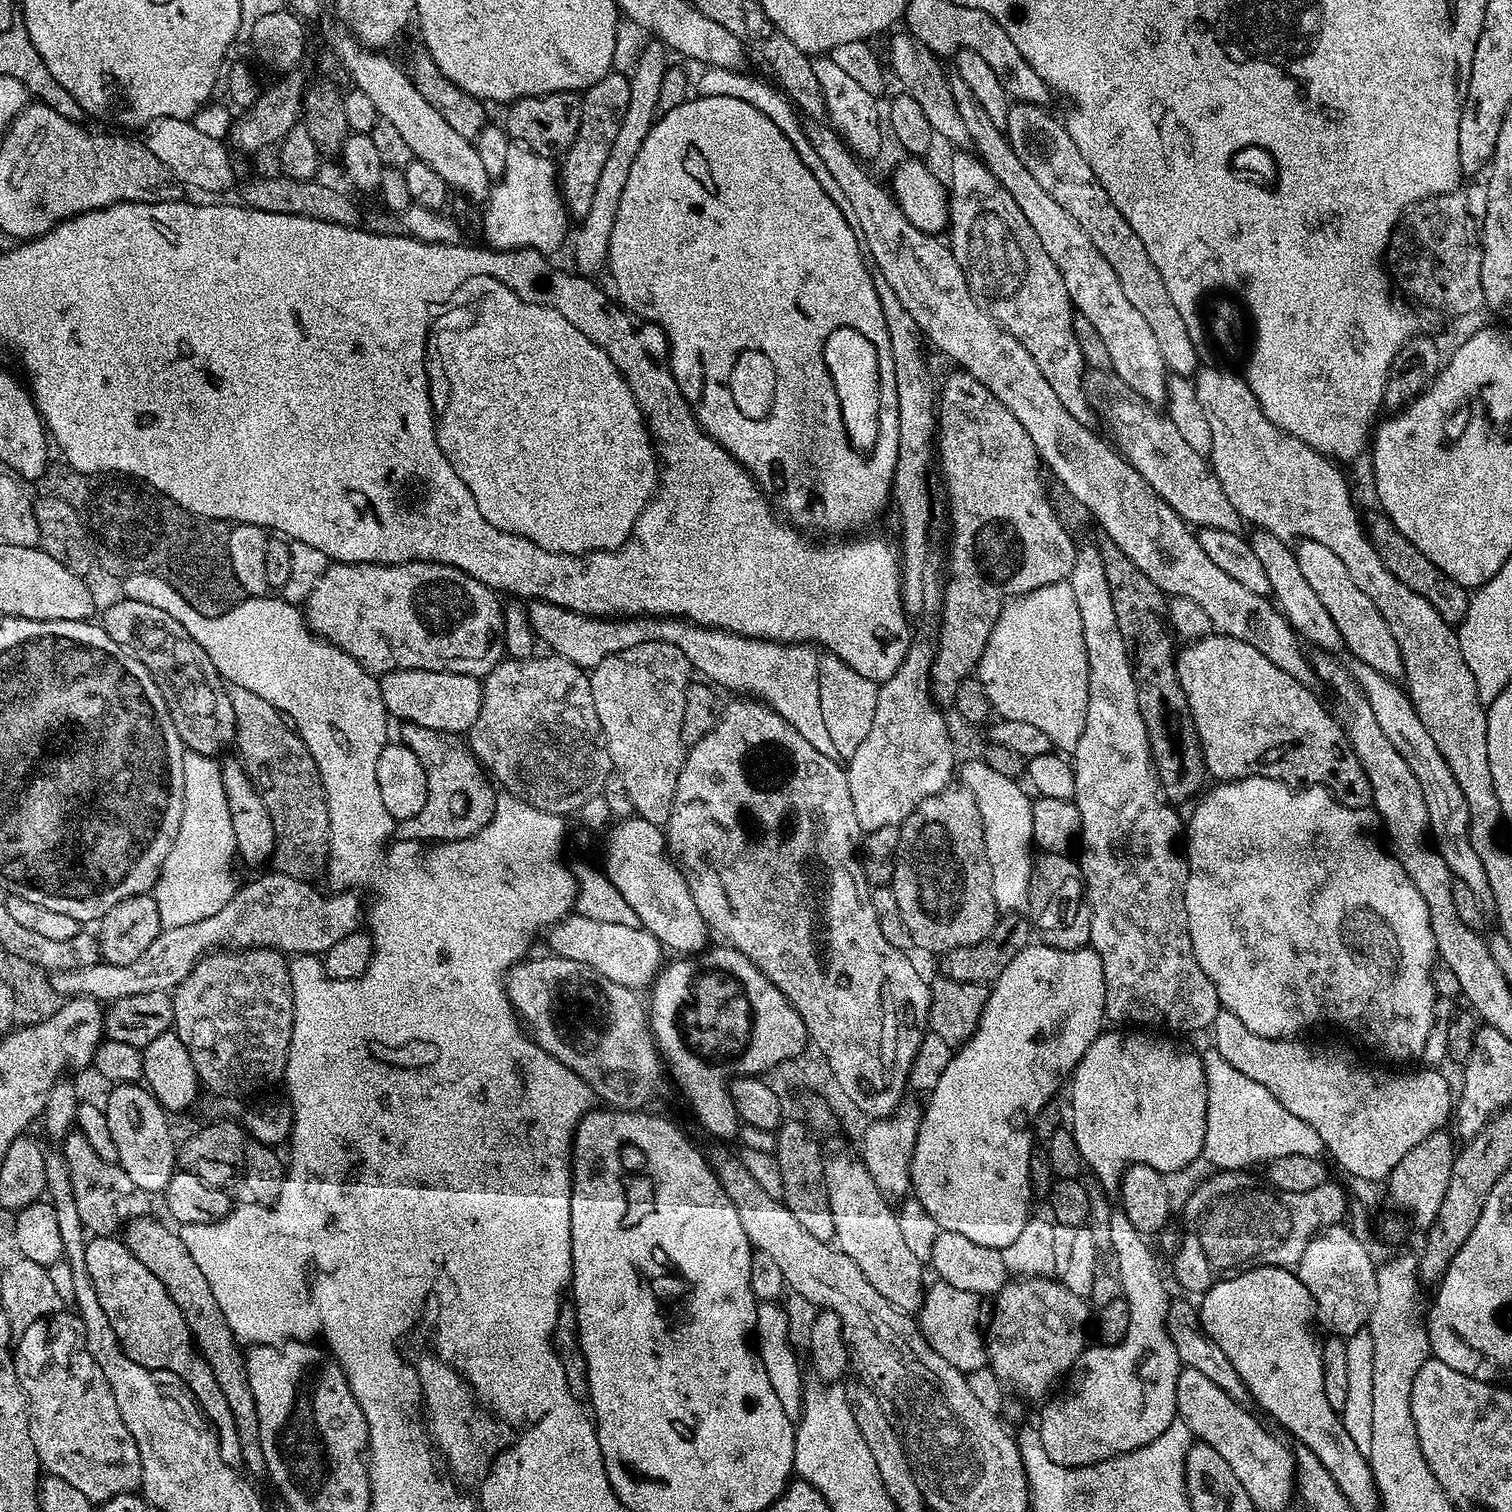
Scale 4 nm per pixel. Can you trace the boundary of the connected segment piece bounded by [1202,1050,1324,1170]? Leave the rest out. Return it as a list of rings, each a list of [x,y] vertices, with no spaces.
[[[1214,1050],[1203,1053],[1204,1073],[1206,1074],[1206,1086],[1208,1087],[1208,1113],[1206,1114],[1206,1134],[1204,1135],[1203,1159],[1209,1160],[1216,1170],[1248,1170],[1251,1164],[1267,1165],[1270,1160],[1286,1158],[1290,1154],[1306,1154],[1307,1156],[1320,1156],[1324,1152],[1324,1143],[1318,1134],[1302,1118],[1294,1118],[1266,1086],[1258,1086],[1254,1078],[1246,1078],[1239,1070],[1234,1070],[1222,1054]]]

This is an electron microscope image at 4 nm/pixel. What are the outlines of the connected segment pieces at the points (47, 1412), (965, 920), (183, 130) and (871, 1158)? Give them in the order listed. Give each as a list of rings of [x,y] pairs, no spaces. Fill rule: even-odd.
[[[64,1311],[36,1320],[21,1331],[24,1332],[21,1336],[19,1333],[14,1344],[16,1373],[28,1399],[30,1438],[34,1442],[41,1469],[47,1475],[70,1482],[74,1490],[86,1494],[93,1506],[99,1506],[118,1494],[136,1492],[140,1488],[142,1458],[130,1430],[126,1430],[126,1422],[122,1422],[118,1402],[114,1402],[114,1390],[110,1390],[110,1382],[106,1382],[102,1366],[90,1358],[79,1315]]]
[[[953,782],[947,788],[938,790],[938,794],[930,794],[930,798],[919,804],[899,825],[896,865],[890,887],[902,913],[902,922],[906,922],[906,930],[910,930],[913,945],[933,954],[982,942],[982,938],[994,930],[998,919],[980,806],[981,801],[976,800],[970,789]]]
[[[178,118],[157,120],[149,132],[152,133],[146,137],[146,143],[150,154],[154,154],[162,166],[171,170],[181,185],[189,184],[204,192],[224,192],[231,186],[232,160],[228,157],[229,149],[221,141],[202,134],[188,120]]]
[[[901,1102],[888,1116],[868,1122],[858,1151],[859,1159],[864,1161],[870,1178],[874,1178],[874,1186],[878,1186],[878,1190],[882,1190],[882,1194],[892,1202],[904,1200],[912,1187],[912,1155],[920,1129],[922,1108],[919,1103],[908,1103]]]

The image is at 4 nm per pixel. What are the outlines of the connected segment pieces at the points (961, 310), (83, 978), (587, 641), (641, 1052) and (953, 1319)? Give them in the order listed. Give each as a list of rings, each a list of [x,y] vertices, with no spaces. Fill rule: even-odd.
[[[808,120],[804,124],[804,133],[806,138],[810,138],[810,146],[814,146],[818,158],[822,158],[826,170],[830,170],[834,182],[838,182],[838,186],[846,193],[850,207],[858,217],[858,232],[871,263],[898,294],[899,301],[914,318],[927,343],[932,343],[938,351],[945,352],[956,363],[953,365],[959,366],[975,380],[982,382],[982,386],[986,386],[986,390],[990,390],[990,394],[994,394],[994,398],[998,398],[998,402],[1002,402],[1002,406],[1006,406],[1006,410],[1010,410],[1010,414],[1014,414],[1014,418],[1022,422],[1022,430],[1030,434],[1041,461],[1047,467],[1048,464],[1052,467],[1057,482],[1064,484],[1063,491],[1100,523],[1103,535],[1113,540],[1122,550],[1122,554],[1126,554],[1126,558],[1130,558],[1130,562],[1134,562],[1134,566],[1138,566],[1138,570],[1142,570],[1142,574],[1146,574],[1146,578],[1150,578],[1150,582],[1154,582],[1154,586],[1158,586],[1161,592],[1169,597],[1185,596],[1190,598],[1190,602],[1198,602],[1198,606],[1202,606],[1203,612],[1210,617],[1213,629],[1219,635],[1250,642],[1254,650],[1266,654],[1266,658],[1270,658],[1274,666],[1286,670],[1286,674],[1296,680],[1311,681],[1314,672],[1310,667],[1310,660],[1308,664],[1303,650],[1300,649],[1301,637],[1290,627],[1283,612],[1274,607],[1268,596],[1259,596],[1246,590],[1246,586],[1241,586],[1235,578],[1230,578],[1230,574],[1225,574],[1220,567],[1214,566],[1214,562],[1210,562],[1209,556],[1199,545],[1197,533],[1153,490],[1146,478],[1142,478],[1142,474],[1134,470],[1129,460],[1124,459],[1103,435],[1095,436],[1089,425],[1078,422],[1078,418],[1074,418],[1070,410],[1062,406],[1058,394],[1054,394],[1050,382],[1042,378],[1042,370],[1038,370],[1034,358],[1030,358],[1029,352],[1026,351],[1026,346],[1022,346],[1022,342],[1018,342],[1014,334],[1007,332],[997,320],[990,318],[990,314],[982,311],[978,302],[974,302],[970,286],[966,286],[966,274],[962,274],[962,266],[958,266],[951,247],[945,241],[943,244],[939,235],[918,230],[918,226],[914,226],[904,217],[891,191],[885,185],[883,188],[878,181],[872,180],[871,174],[864,169],[867,167],[857,159],[835,128],[819,120]]]
[[[269,870],[265,876],[252,880],[248,885],[237,887],[236,892],[218,910],[218,914],[210,914],[210,918],[202,918],[202,922],[190,922],[190,926],[178,926],[177,928],[165,928],[146,946],[143,954],[138,954],[134,962],[125,964],[99,963],[94,966],[86,966],[78,970],[62,970],[51,973],[51,982],[54,990],[60,992],[64,998],[74,996],[88,996],[91,1000],[111,1002],[118,998],[126,998],[130,994],[150,994],[151,992],[168,992],[182,982],[194,970],[194,966],[204,956],[213,950],[243,950],[246,948],[274,948],[277,952],[293,954],[292,952],[317,952],[323,954],[330,950],[334,942],[351,932],[357,931],[362,924],[362,908],[360,912],[360,900],[355,891],[336,890],[333,896],[327,896],[315,888],[315,883],[299,880],[290,874],[282,874],[275,870]]]
[[[532,602],[527,605],[528,620],[536,631],[536,636],[544,640],[549,653],[566,658],[574,662],[579,668],[591,670],[597,668],[606,658],[621,652],[630,650],[630,646],[638,646],[642,642],[670,642],[686,654],[689,665],[701,672],[705,681],[711,682],[717,689],[729,688],[732,694],[743,694],[753,700],[759,700],[775,710],[784,718],[818,754],[826,754],[826,758],[837,759],[830,734],[826,731],[826,725],[822,722],[822,708],[818,706],[818,662],[820,656],[815,647],[804,642],[794,644],[777,644],[775,640],[755,640],[753,636],[739,636],[733,632],[724,632],[721,628],[701,628],[699,624],[693,624],[679,618],[657,618],[654,616],[638,616],[635,618],[601,618],[598,616],[583,616],[572,612],[569,608]]]
[[[545,954],[541,960],[532,959],[525,958],[515,964],[506,977],[508,1000],[528,1035],[546,1054],[562,1062],[564,1068],[572,1068],[578,1078],[590,1085],[591,1095],[601,1096],[608,1103],[605,1105],[616,1110],[640,1110],[651,1105],[648,1103],[655,1098],[660,1083],[666,1080],[666,1069],[652,1038],[645,1001],[640,1001],[633,989],[602,978],[598,970],[590,970],[582,962],[570,962],[551,954]]]
[[[941,1280],[935,1281],[927,1287],[925,1291],[924,1300],[921,1304],[918,1313],[918,1323],[920,1325],[920,1332],[930,1342],[930,1346],[942,1355],[942,1358],[954,1366],[955,1369],[965,1374],[985,1367],[987,1363],[987,1345],[986,1338],[982,1329],[980,1328],[980,1320],[982,1318],[982,1304],[983,1299],[976,1295],[976,1293],[965,1292],[959,1290],[950,1284]]]

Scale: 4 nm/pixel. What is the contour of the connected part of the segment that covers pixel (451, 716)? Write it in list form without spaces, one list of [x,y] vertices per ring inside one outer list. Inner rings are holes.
[[[398,670],[379,677],[384,709],[389,717],[405,724],[426,726],[430,730],[467,733],[478,718],[482,706],[482,684],[475,676],[431,672],[430,670]]]

